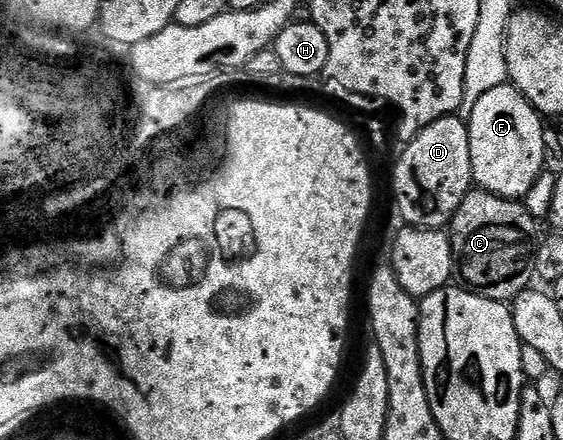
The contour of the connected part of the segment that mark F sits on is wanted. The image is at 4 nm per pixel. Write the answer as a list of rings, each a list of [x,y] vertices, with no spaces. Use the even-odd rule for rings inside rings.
[[[507,83],[492,87],[481,97],[468,124],[474,185],[501,197],[526,199],[546,165],[546,133],[538,110],[531,107],[530,100],[519,89]]]

